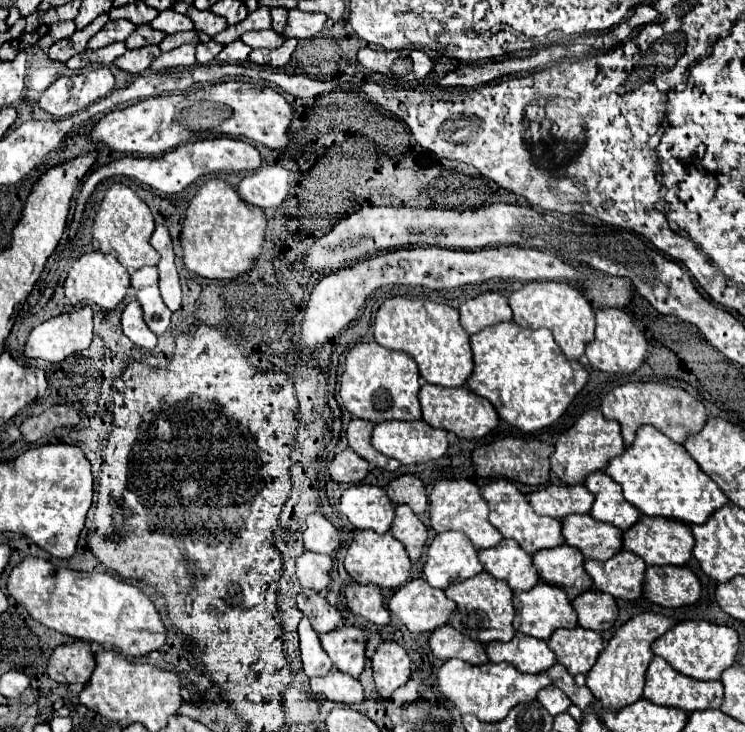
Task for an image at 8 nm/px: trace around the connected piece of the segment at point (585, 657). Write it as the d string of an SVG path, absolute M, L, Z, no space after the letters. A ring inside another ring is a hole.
M585 627L559 629L553 633L553 637L549 637L547 643L557 657L557 663L561 663L571 675L585 675L595 665L603 649L601 635Z

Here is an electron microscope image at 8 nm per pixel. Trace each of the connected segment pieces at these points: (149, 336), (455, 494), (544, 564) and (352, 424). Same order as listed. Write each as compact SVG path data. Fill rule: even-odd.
M131 301L121 315L121 325L123 325L123 333L137 345L143 349L153 349L157 345L157 337L149 331L149 327L143 321L143 311L139 307L137 301Z
M455 479L437 481L433 491L431 491L429 505L431 505L429 523L437 533L441 533L441 531L463 531L477 549L493 547L503 539L503 535L489 523L489 519L487 519L489 509L485 505L485 499L481 497L479 487L471 481L465 481L465 479L461 479L461 481L455 481Z
M567 543L533 555L533 565L541 581L565 589L569 599L575 599L579 593L593 587L591 577L583 569L583 561L583 553Z
M353 417L349 421L347 431L345 431L347 443L367 463L371 463L371 465L375 465L379 469L385 469L385 471L395 471L401 463L391 459L391 457L387 457L387 455L383 455L383 453L379 453L379 451L375 451L371 447L371 431L373 431L373 427L375 427L373 423L369 423L365 419L355 419Z

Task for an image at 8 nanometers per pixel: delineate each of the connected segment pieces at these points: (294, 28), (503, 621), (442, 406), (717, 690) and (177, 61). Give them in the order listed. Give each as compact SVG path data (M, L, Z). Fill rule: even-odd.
M297 7L289 11L289 25L285 27L283 37L313 37L315 33L319 33L325 25L327 17L323 13L301 13Z
M481 571L471 579L465 579L465 581L459 581L447 587L445 595L457 603L457 609L449 617L449 625L457 629L459 633L465 633L467 637L473 637L475 641L483 645L489 641L509 641L515 635L513 591L509 589L505 581L495 579L487 571Z
M425 383L419 389L419 403L421 403L421 411L423 411L423 421L431 427L439 427L445 431L453 431L457 437L461 439L477 439L487 435L491 429L497 427L499 417L497 411L493 409L493 405L479 395L473 395L467 387L437 387L437 385L429 385Z
M653 657L653 661L649 663L649 669L647 669L647 675L645 675L643 697L649 699L651 703L665 705L665 707L677 707L677 709L683 709L687 713L697 711L697 709L701 709L701 711L703 709L719 709L721 699L723 699L723 685L721 685L721 681L691 679L691 677L681 675L679 671L671 669L671 665L665 659Z
M187 43L187 45L173 49L173 51L161 53L153 61L151 71L165 71L171 67L189 67L189 65L195 65L195 45L193 43Z

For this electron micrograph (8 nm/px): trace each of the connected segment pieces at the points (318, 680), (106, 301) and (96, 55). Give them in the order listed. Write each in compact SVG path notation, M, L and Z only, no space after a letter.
M337 669L329 671L325 677L313 677L311 691L339 705L361 705L365 701L361 683Z
M91 251L91 253L81 255L73 263L63 287L65 287L67 299L73 305L77 305L77 303L95 303L101 309L115 309L123 301L123 297L127 293L129 273L127 273L125 267L119 265L119 261L117 261L117 257L113 253L105 255L101 251Z
M117 41L117 43L113 43L113 45L107 45L107 47L101 47L101 49L97 49L97 51L87 51L87 59L91 61L91 63L99 63L99 65L109 65L109 63L113 63L119 55L123 55L125 53L125 43L123 41Z

